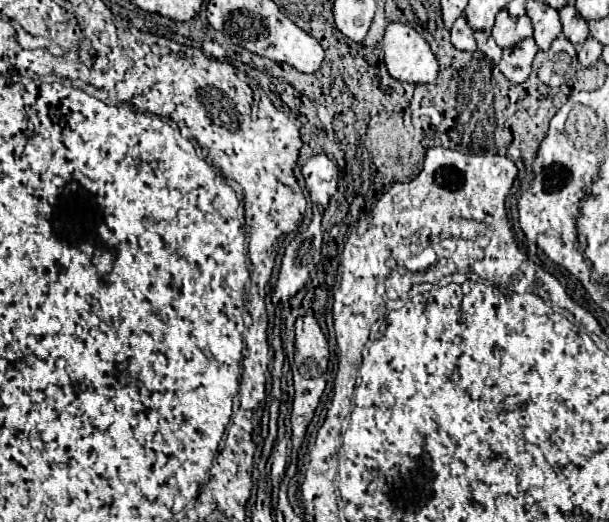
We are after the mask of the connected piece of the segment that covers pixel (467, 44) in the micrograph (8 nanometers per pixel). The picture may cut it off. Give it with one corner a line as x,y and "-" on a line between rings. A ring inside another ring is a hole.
461,16
455,20
453,28
451,28
451,42
457,50
467,50
467,52
475,52
477,50
477,42
473,38
473,30
467,24
467,18

